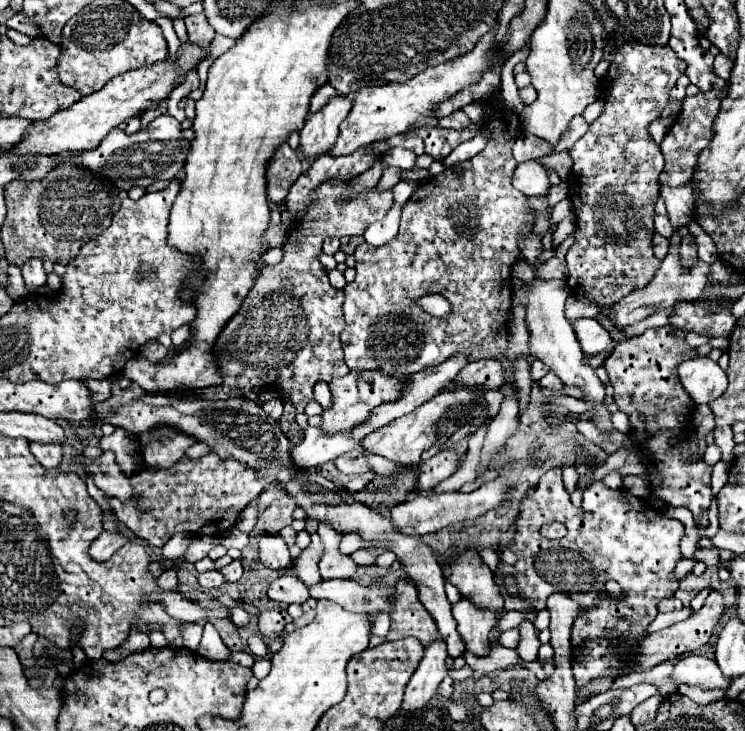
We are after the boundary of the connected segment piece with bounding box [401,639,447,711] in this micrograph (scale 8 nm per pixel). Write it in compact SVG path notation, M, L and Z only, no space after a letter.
M443 639L433 641L425 649L423 661L419 663L411 681L407 683L401 711L421 711L429 703L429 699L437 693L439 683L447 675L445 657L447 657L447 651L445 651Z

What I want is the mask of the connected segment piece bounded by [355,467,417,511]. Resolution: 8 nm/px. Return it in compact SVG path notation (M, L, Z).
M399 467L399 473L395 477L377 475L373 481L367 483L367 487L373 487L373 489L355 493L355 499L379 511L407 501L407 495L415 491L415 485L417 485L417 469Z

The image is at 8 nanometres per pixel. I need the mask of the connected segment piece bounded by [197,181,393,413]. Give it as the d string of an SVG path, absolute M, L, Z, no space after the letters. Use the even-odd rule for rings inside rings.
M327 181L315 189L313 203L309 211L295 223L295 229L289 233L283 247L283 261L277 265L265 265L259 277L255 279L255 287L245 297L237 315L227 323L215 343L215 357L223 371L223 385L199 391L199 399L229 399L229 397L245 397L255 401L257 405L265 405L273 399L289 401L295 405L297 413L303 413L307 403L313 399L313 387L319 381L331 383L331 379L347 375L349 367L343 361L343 349L339 335L345 327L343 321L343 291L337 291L329 285L327 271L319 263L321 243L327 237L353 237L363 235L365 229L383 219L393 205L391 191L369 189L357 195L351 201L339 201L337 197L349 189L345 181Z

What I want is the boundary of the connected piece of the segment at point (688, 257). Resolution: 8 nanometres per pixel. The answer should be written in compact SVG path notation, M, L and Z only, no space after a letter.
M691 233L687 237L683 237L679 255L681 255L685 267L691 267L691 263L695 263L695 259L697 259L697 243L695 243L695 239L693 239Z

